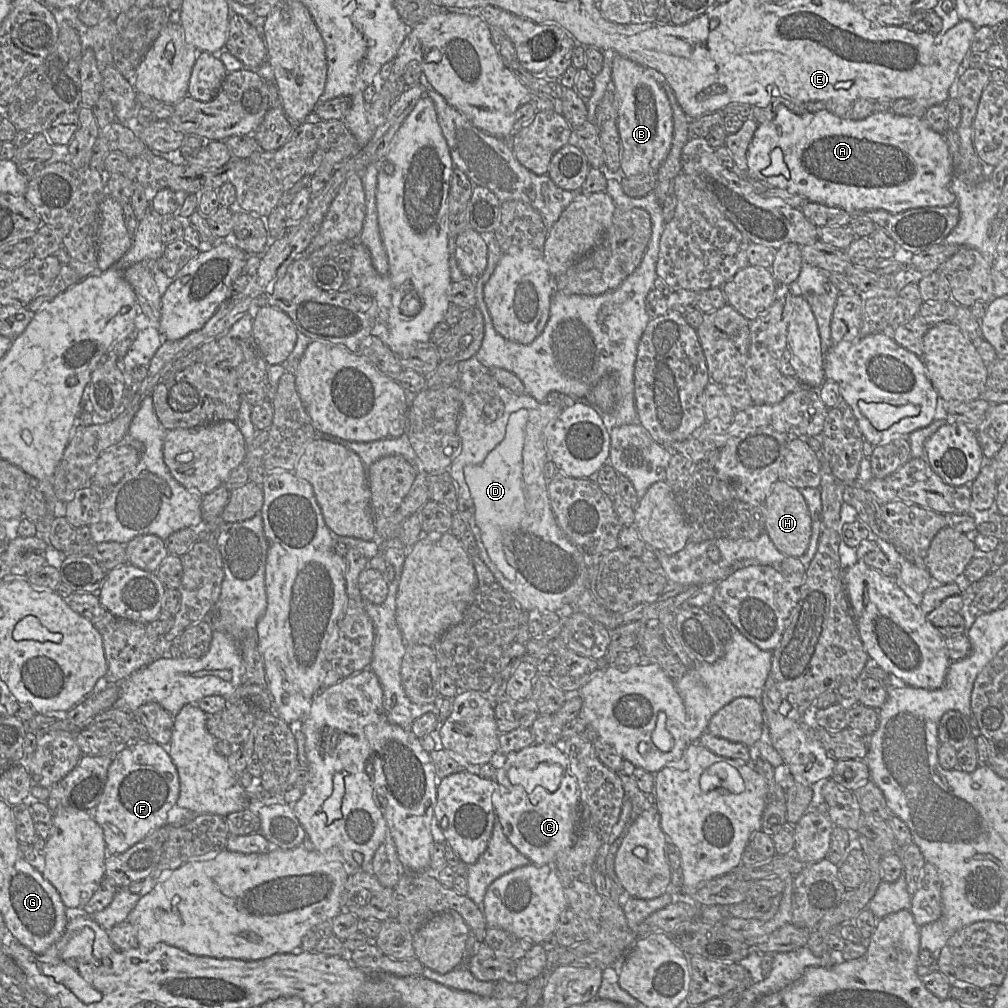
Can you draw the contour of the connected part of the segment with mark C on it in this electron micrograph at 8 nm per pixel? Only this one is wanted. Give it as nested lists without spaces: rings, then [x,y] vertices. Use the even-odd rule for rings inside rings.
[[[560,743],[533,744],[507,754],[504,765],[496,769],[494,782],[495,791],[492,800],[503,833],[530,863],[537,866],[553,864],[560,851],[573,846],[579,824],[580,791],[577,780],[571,772],[570,761],[562,751]]]

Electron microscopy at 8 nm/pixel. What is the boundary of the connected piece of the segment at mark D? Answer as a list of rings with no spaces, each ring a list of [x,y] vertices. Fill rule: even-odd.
[[[520,409],[508,419],[504,439],[477,464],[465,466],[465,481],[474,504],[474,516],[483,540],[478,545],[481,558],[492,571],[501,586],[511,585],[515,569],[509,564],[504,552],[504,538],[521,522],[525,512],[525,496],[522,479],[522,452],[528,410]]]

